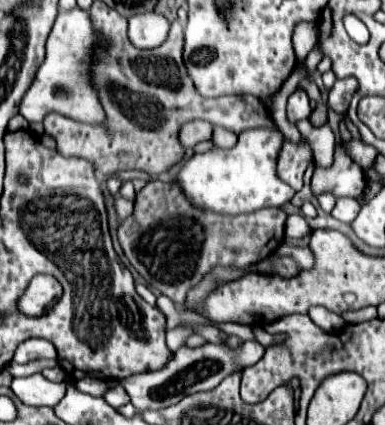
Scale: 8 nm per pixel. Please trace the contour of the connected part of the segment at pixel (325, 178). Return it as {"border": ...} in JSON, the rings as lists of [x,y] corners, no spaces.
{"border":[[[345,142],[335,144],[335,156],[333,164],[329,168],[315,166],[313,180],[311,180],[311,192],[313,196],[321,196],[325,192],[333,194],[335,198],[361,198],[365,190],[365,172],[363,168],[353,162],[353,158],[345,152]]]}

